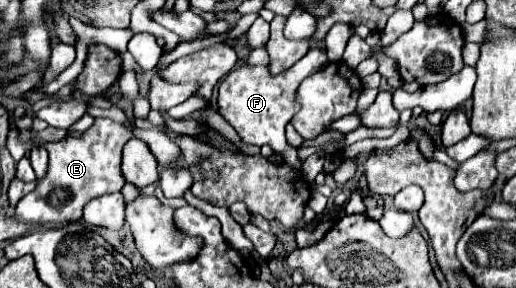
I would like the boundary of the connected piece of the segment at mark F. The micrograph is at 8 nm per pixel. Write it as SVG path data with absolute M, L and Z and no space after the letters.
M312 47L298 63L294 63L290 69L278 75L272 75L270 69L264 65L248 65L248 63L238 65L236 69L232 69L220 79L218 97L216 97L218 113L236 129L242 143L258 145L258 147L270 145L276 153L284 157L284 161L294 171L302 171L302 163L296 155L296 149L286 143L284 127L300 111L298 93L296 93L298 85L302 83L304 77L308 77L310 73L316 73L326 63L328 63L326 53L320 47Z

